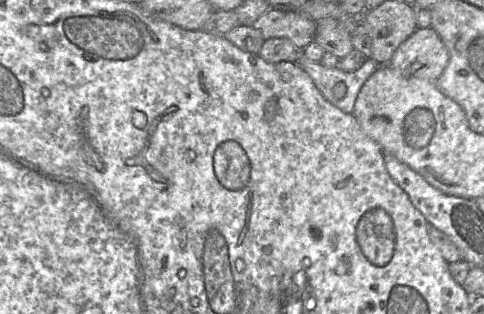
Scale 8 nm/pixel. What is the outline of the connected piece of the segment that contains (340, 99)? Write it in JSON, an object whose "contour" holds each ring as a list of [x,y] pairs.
{"contour":[[[303,54],[296,63],[311,77],[315,86],[331,104],[344,113],[352,114],[358,93],[366,80],[381,66],[373,58],[354,72],[347,72],[338,67],[328,68],[320,62],[312,62]]]}

